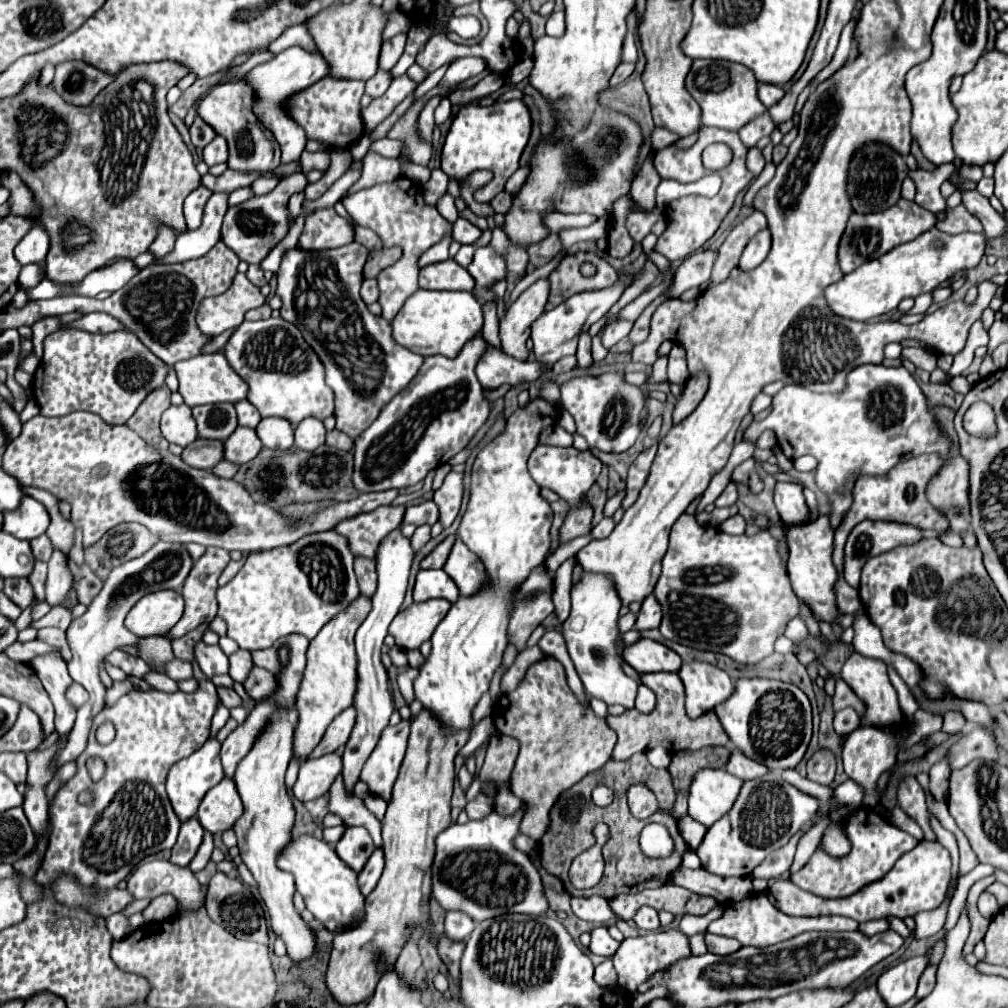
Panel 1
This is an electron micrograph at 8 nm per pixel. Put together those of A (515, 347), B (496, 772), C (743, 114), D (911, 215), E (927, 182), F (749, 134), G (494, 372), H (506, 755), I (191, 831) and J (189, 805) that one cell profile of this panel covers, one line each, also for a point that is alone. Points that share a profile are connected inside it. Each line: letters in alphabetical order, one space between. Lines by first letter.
A
B H
C
D
E
F
G
I
J

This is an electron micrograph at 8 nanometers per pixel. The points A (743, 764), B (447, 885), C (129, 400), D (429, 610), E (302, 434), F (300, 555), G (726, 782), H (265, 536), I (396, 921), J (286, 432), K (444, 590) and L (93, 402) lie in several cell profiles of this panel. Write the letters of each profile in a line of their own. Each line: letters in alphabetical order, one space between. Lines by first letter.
A
B
C L
D
E
F
G
H
I
J
K

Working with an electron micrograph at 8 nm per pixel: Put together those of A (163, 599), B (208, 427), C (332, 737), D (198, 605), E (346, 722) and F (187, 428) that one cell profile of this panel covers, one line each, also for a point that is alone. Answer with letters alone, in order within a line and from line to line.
A
B
C E
D
F

